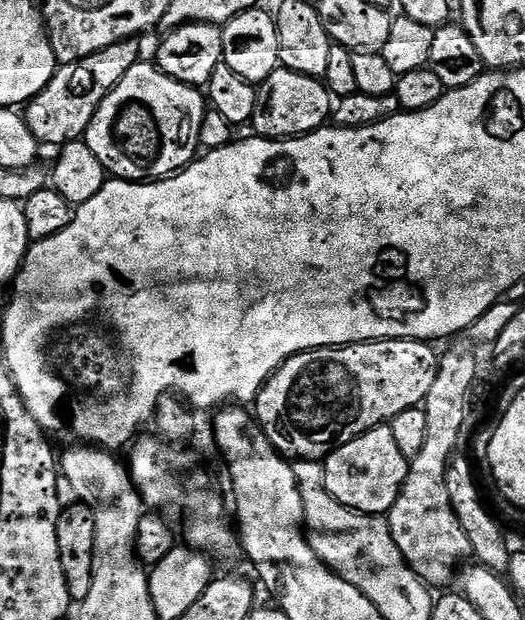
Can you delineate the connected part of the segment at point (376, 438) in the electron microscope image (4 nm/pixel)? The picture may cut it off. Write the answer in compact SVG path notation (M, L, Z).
M383 426L352 438L352 442L344 442L344 446L326 457L322 469L328 494L332 494L336 502L365 516L386 516L404 486L410 460L396 446L392 428Z

